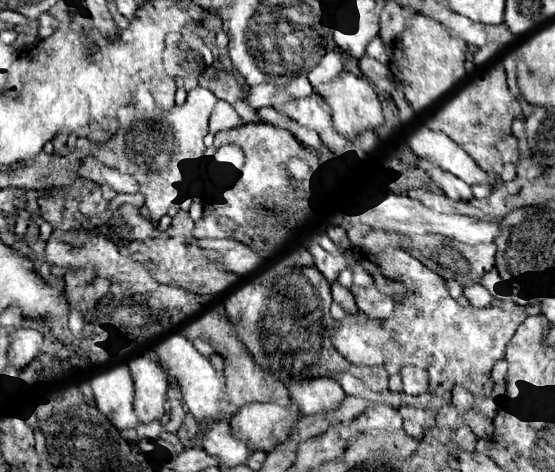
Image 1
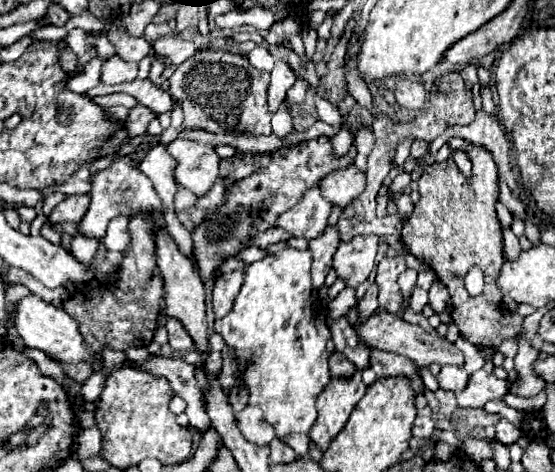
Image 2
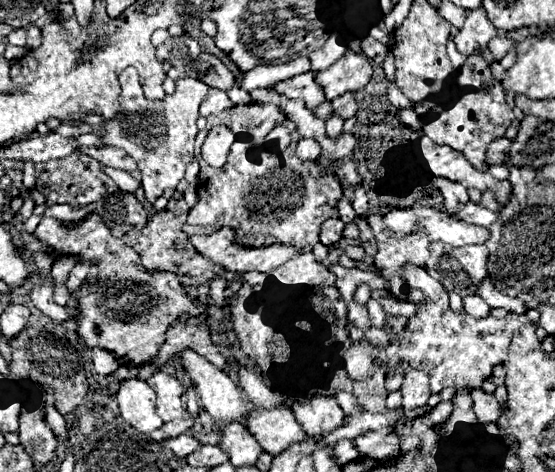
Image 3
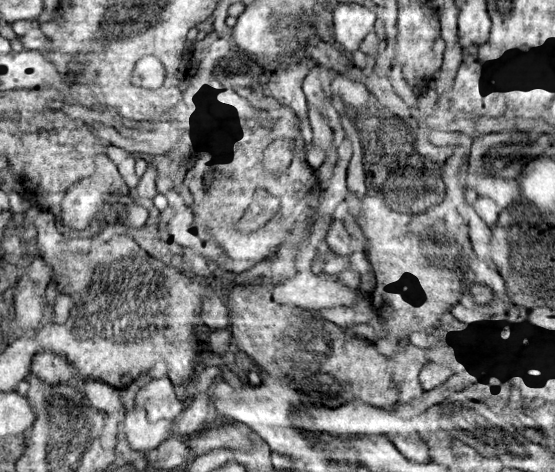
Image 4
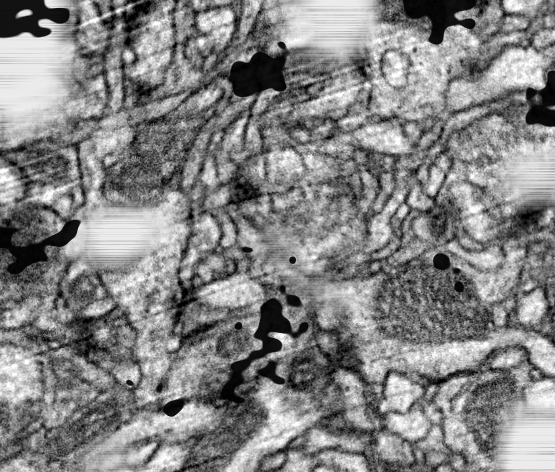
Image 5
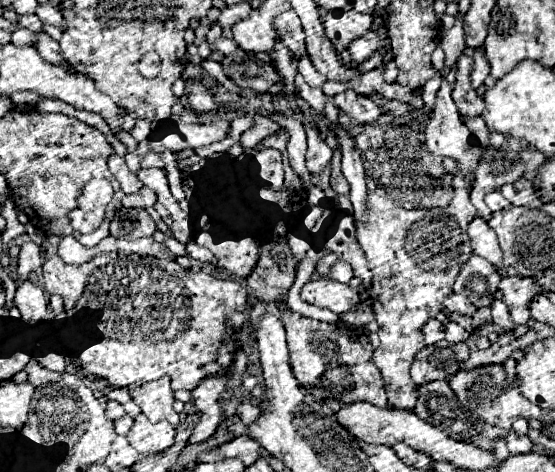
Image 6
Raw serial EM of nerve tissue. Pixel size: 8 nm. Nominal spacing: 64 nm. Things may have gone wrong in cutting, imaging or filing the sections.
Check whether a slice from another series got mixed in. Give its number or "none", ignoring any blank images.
2

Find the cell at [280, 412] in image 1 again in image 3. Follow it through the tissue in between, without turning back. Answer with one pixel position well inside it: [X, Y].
[273, 430]

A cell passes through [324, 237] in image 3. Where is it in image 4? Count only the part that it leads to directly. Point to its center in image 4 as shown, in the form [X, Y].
[342, 242]

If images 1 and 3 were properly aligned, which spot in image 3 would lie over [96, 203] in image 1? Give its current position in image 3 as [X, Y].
[92, 177]

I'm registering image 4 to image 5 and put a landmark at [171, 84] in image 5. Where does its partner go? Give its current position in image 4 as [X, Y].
[393, 80]

